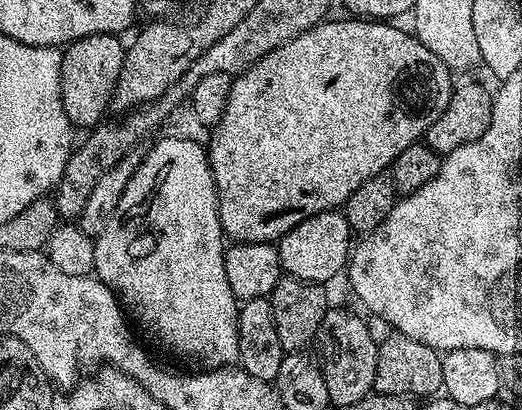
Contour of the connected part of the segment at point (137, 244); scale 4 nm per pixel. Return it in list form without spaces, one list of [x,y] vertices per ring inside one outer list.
[[[165,137],[149,154],[146,152],[141,158],[141,165],[135,171],[135,175],[131,175],[131,183],[127,183],[127,187],[123,191],[123,199],[119,199],[119,207],[115,207],[115,215],[111,215],[111,223],[107,223],[107,227],[103,227],[103,231],[95,238],[93,246],[95,247],[93,273],[97,280],[102,281],[116,295],[126,314],[131,318],[132,324],[138,330],[141,328],[147,336],[154,337],[167,352],[174,353],[177,357],[190,357],[193,361],[201,361],[202,370],[224,369],[238,364],[237,310],[239,302],[237,296],[231,291],[231,283],[227,283],[227,271],[225,270],[227,238],[221,232],[217,188],[209,166],[209,155],[202,142],[200,145],[199,142],[192,141],[189,137]]]

